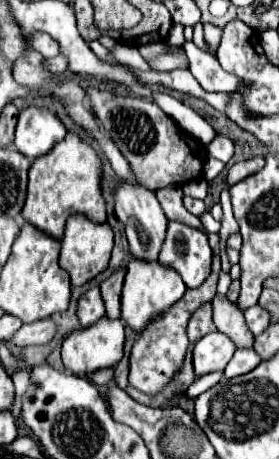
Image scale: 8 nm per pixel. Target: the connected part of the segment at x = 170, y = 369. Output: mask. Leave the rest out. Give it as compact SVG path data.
M214 256L210 278L206 278L202 282L202 286L198 286L198 288L187 289L178 302L174 302L162 316L154 318L138 334L138 340L134 342L132 356L130 356L130 384L134 388L138 388L144 394L158 394L168 384L168 380L172 380L172 376L178 372L178 368L182 366L182 360L186 356L186 350L188 350L188 336L186 336L188 318L191 318L198 306L202 306L204 302L212 302L212 298L216 294L216 282L218 282L216 278L221 270L220 256Z

